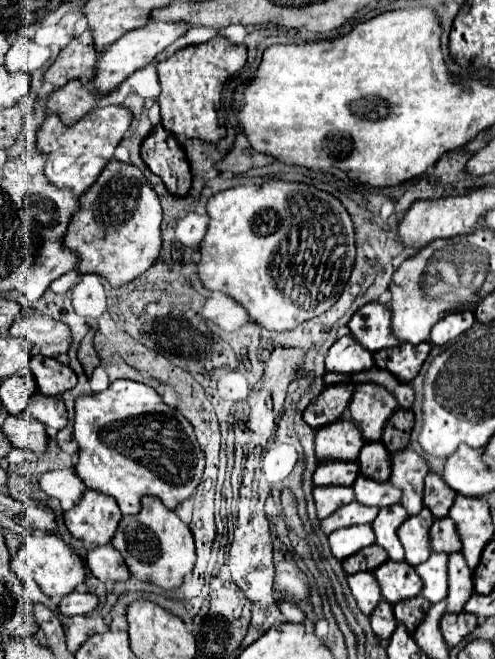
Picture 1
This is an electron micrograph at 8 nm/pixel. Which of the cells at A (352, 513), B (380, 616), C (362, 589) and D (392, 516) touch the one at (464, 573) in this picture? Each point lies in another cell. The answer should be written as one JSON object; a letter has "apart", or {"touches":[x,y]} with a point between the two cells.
{"A":"apart","B":"apart","C":"apart","D":"apart"}

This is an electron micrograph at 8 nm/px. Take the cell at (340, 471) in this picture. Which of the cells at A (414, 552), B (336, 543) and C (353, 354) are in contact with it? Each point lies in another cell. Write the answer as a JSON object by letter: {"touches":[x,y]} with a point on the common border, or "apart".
{"A":"apart","B":"apart","C":"apart"}

